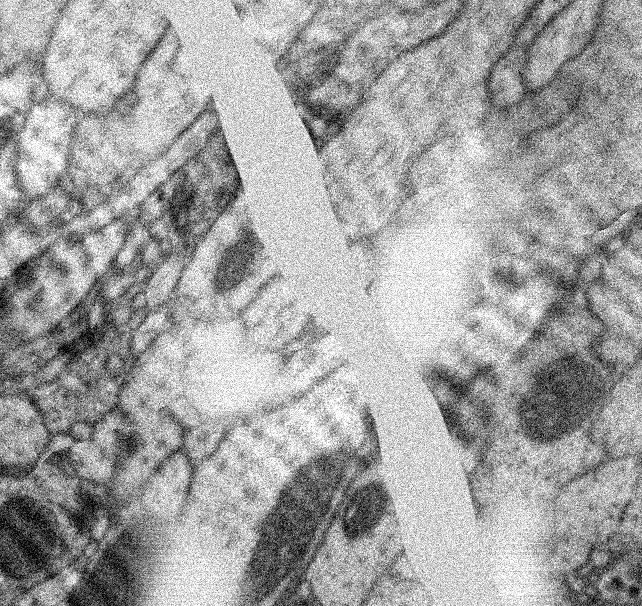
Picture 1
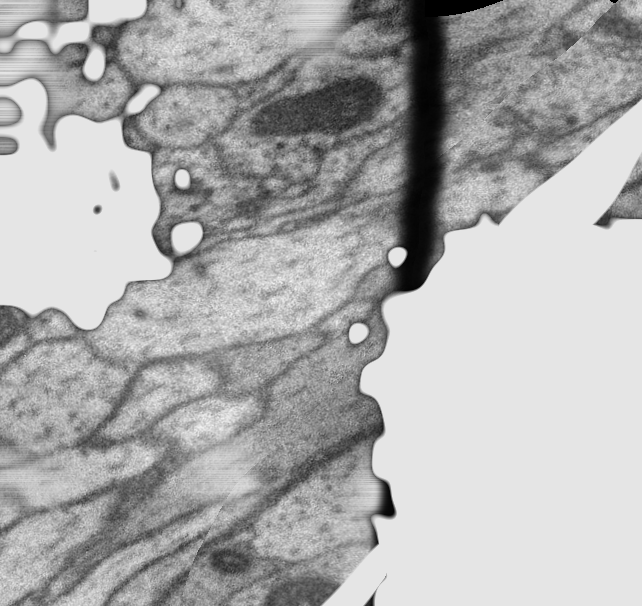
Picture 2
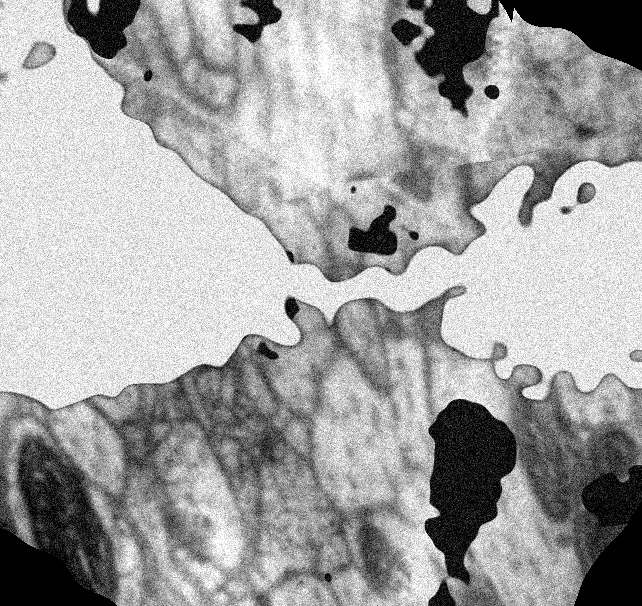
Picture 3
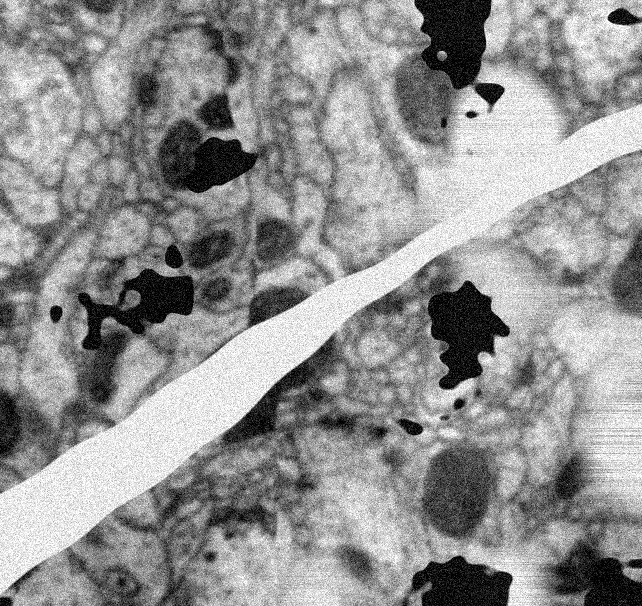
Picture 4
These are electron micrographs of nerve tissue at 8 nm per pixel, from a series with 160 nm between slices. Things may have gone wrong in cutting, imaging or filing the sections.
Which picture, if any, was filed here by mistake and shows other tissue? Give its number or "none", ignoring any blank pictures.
4

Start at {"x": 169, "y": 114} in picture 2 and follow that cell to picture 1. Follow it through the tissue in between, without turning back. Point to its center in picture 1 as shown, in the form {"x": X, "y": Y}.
{"x": 102, "y": 147}

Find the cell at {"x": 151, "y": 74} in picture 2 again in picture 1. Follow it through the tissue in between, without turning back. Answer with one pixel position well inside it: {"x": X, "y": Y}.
{"x": 102, "y": 38}

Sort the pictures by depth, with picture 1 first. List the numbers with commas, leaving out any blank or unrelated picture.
1, 3, 2

